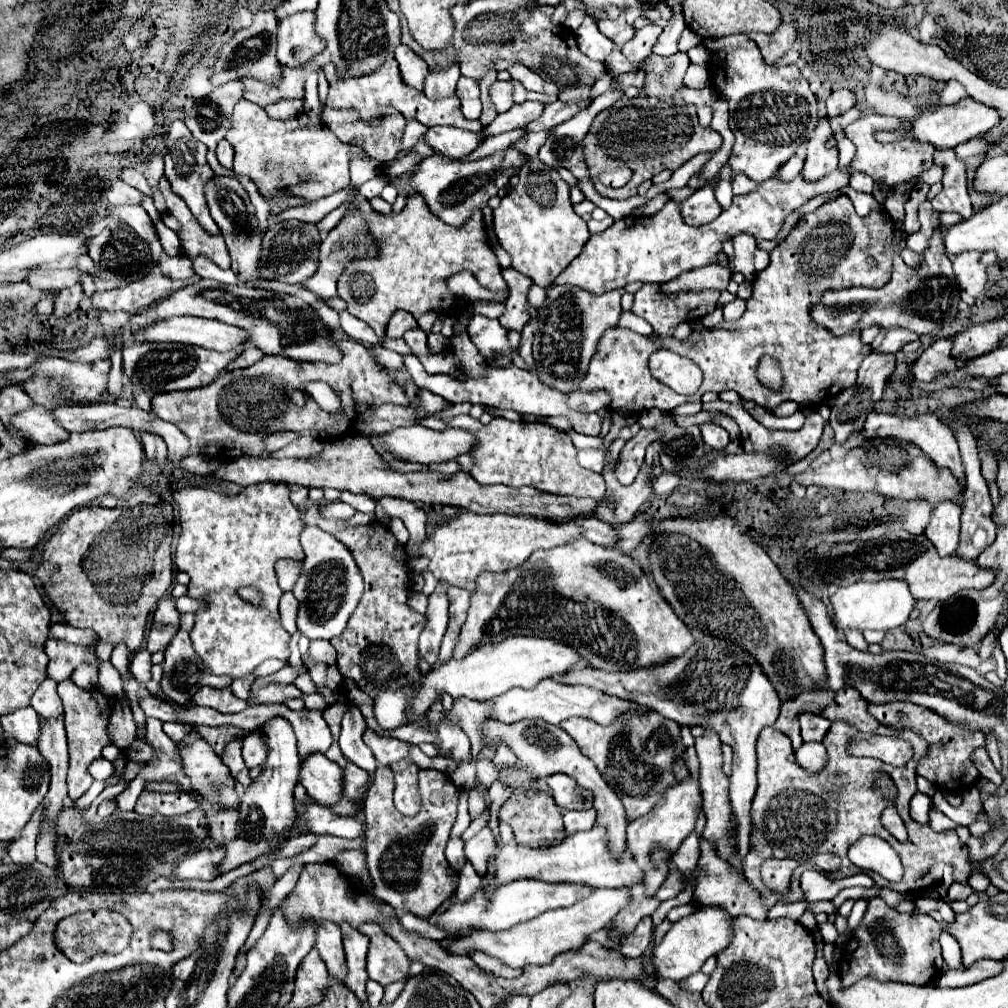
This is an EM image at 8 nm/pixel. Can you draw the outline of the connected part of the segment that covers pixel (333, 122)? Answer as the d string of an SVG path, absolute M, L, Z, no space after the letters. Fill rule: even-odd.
M326 106L323 108L321 120L343 143L353 143L353 145L363 147L379 163L395 161L397 155L401 153L406 119L399 111L389 111L389 113L381 115L381 117L377 117L377 119L363 121L363 119L359 119L359 113L355 109L338 110ZM373 123L377 123L377 125L373 125Z

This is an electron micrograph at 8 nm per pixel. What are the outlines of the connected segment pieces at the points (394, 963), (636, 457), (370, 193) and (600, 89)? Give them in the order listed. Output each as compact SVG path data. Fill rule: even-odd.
M373 921L361 923L359 931L371 939L367 955L369 979L387 985L397 979L405 979L409 975L411 961L403 955L401 947L397 947L397 943L381 931L377 923Z
M641 429L635 437L631 437L621 455L619 455L619 461L617 461L617 467L615 467L615 477L621 485L631 485L643 465L643 459L645 459L645 451L647 451L647 445L653 443L657 439L657 433L655 431L645 431Z
M377 175L377 177L373 177L371 181L363 183L363 185L359 187L359 193L365 195L367 199L371 199L371 197L377 197L377 195L383 191L385 185L387 185L387 183L385 183L385 177L383 177L383 175Z
M606 71L592 87L590 96L591 100L609 90L609 87L611 87L611 82L612 75Z

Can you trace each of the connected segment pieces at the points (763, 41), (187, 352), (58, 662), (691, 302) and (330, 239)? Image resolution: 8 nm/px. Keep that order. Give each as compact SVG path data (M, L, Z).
M783 21L781 27L775 33L771 33L771 35L749 31L747 37L753 39L759 45L765 63L773 65L775 59L779 59L791 47L791 43L795 41L795 27L793 27L793 23L785 23Z
M135 343L123 349L123 371L131 379L131 383L141 387L143 391L165 393L165 391L177 391L177 389L195 389L195 387L205 387L213 379L217 379L221 371L225 371L227 365L243 353L243 349L245 349L245 343L241 343L237 349L227 353L217 353L203 347L181 345L181 343L159 343L159 345Z
M49 637L45 643L45 653L49 655L51 663L47 667L47 679L53 679L55 683L61 683L71 677L71 673L81 663L95 663L99 661L93 647L81 647L73 645L55 637Z
M643 285L637 293L635 293L635 303L631 307L631 311L639 317L643 317L645 321L651 323L651 327L657 331L657 335L673 335L673 329L677 323L681 321L691 321L691 319L699 319L705 317L707 313L715 311L717 307L717 299L719 299L719 291L717 289L703 289L703 291L679 291L679 293L665 293L659 289L659 285Z
M357 215L343 217L341 223L323 239L323 243L319 247L319 269L317 269L317 273L311 275L309 279L305 279L301 285L321 299L335 297L337 295L337 277L341 275L345 263L349 259L355 259L355 255L361 255L361 251L365 251L365 247L375 247L375 239L369 239L369 235L365 235L365 223L361 223L361 219L357 219Z

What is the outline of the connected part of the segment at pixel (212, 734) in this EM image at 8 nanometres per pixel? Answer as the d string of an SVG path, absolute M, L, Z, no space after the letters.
M199 725L197 731L199 731L199 735L213 747L213 751L215 751L217 755L223 753L225 743L227 743L233 735L247 735L247 731L237 729L237 727L231 727L231 725L225 725L225 727L205 727L205 725Z

